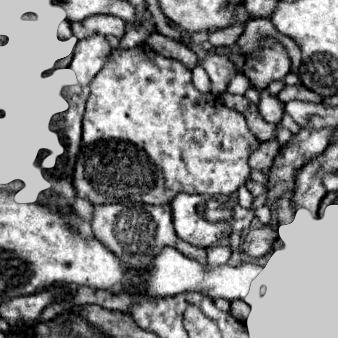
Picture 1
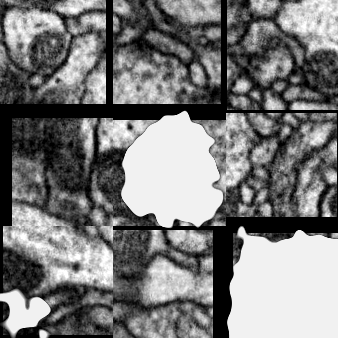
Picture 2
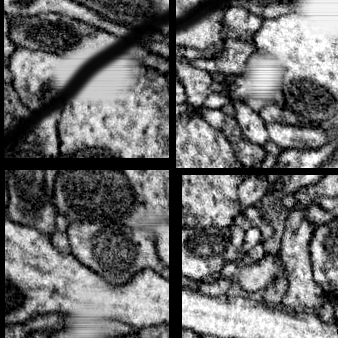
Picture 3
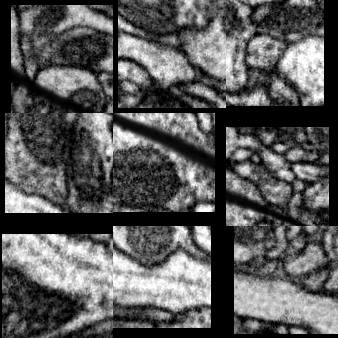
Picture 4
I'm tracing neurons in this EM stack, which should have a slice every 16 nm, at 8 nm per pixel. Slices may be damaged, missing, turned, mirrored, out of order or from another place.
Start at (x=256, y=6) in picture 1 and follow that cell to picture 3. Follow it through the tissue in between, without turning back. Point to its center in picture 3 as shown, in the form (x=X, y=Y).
(x=238, y=23)

